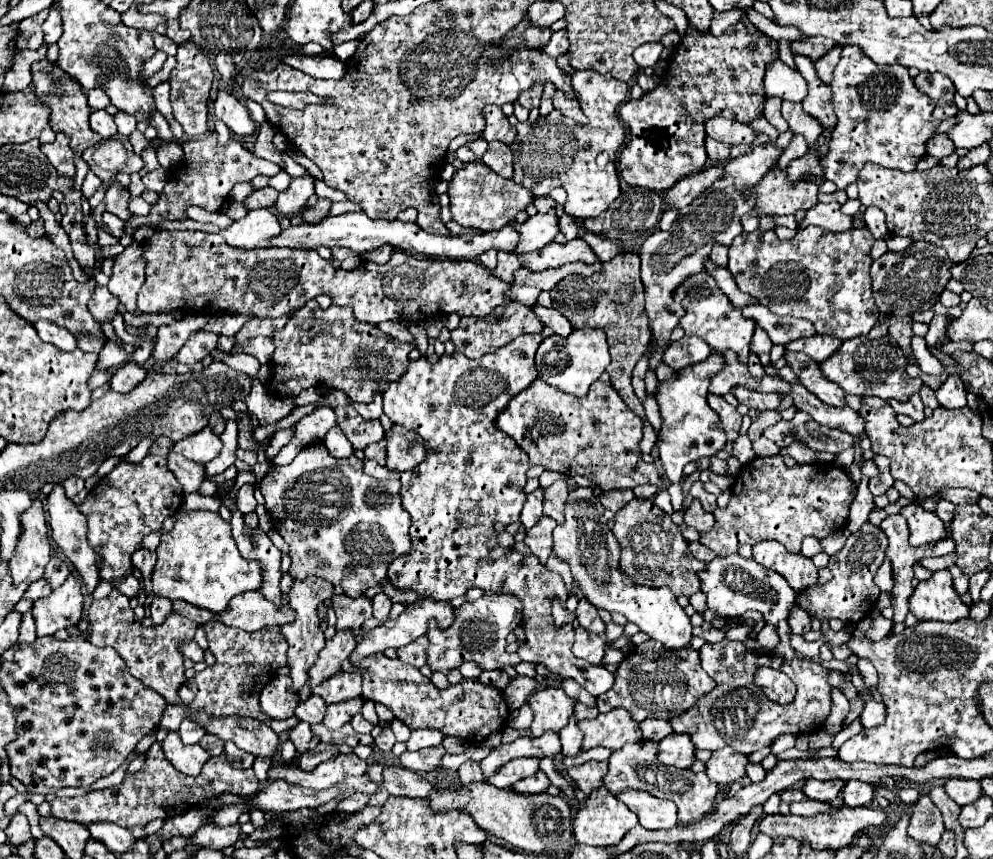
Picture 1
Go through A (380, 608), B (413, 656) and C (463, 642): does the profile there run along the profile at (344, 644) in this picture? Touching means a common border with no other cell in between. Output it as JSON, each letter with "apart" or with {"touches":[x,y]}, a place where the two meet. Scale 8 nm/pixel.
{"A":"apart","B":"apart","C":"apart"}

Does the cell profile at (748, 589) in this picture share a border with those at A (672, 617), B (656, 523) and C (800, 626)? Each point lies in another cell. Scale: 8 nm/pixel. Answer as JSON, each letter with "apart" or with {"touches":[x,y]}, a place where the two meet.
{"A":"apart","B":{"touches":[699,578]},"C":{"touches":[789,610]}}

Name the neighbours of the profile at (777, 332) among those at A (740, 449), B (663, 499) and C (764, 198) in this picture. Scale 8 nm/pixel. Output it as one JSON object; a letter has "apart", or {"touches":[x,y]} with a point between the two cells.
{"A":"apart","B":"apart","C":"apart"}

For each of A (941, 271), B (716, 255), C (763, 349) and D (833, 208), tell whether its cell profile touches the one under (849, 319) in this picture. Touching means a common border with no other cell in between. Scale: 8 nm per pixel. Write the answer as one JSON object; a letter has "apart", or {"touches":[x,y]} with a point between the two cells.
{"A":{"touches":[872,292]},"B":{"touches":[727,256]},"C":"apart","D":{"touches":[825,228]}}

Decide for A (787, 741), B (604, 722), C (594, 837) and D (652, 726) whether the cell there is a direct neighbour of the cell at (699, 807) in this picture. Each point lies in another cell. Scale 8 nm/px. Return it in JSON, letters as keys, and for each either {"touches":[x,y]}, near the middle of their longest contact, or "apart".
{"A":"apart","B":{"touches":[628,743]},"C":{"touches":[609,790]},"D":{"touches":[649,740]}}

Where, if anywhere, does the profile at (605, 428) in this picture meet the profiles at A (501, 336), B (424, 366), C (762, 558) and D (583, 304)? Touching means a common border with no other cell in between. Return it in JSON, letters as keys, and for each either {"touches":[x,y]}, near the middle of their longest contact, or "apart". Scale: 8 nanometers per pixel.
{"A":"apart","B":{"touches":[505,432]},"C":"apart","D":{"touches":[633,413]}}

